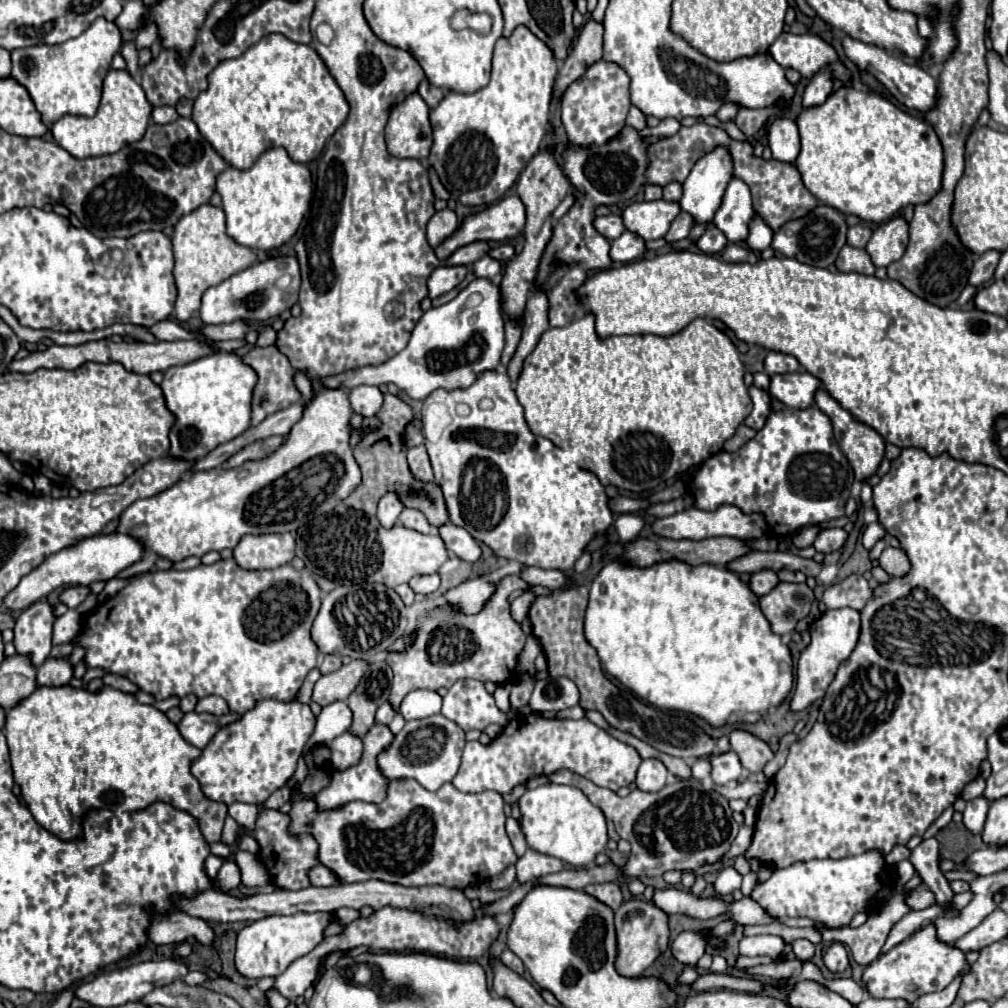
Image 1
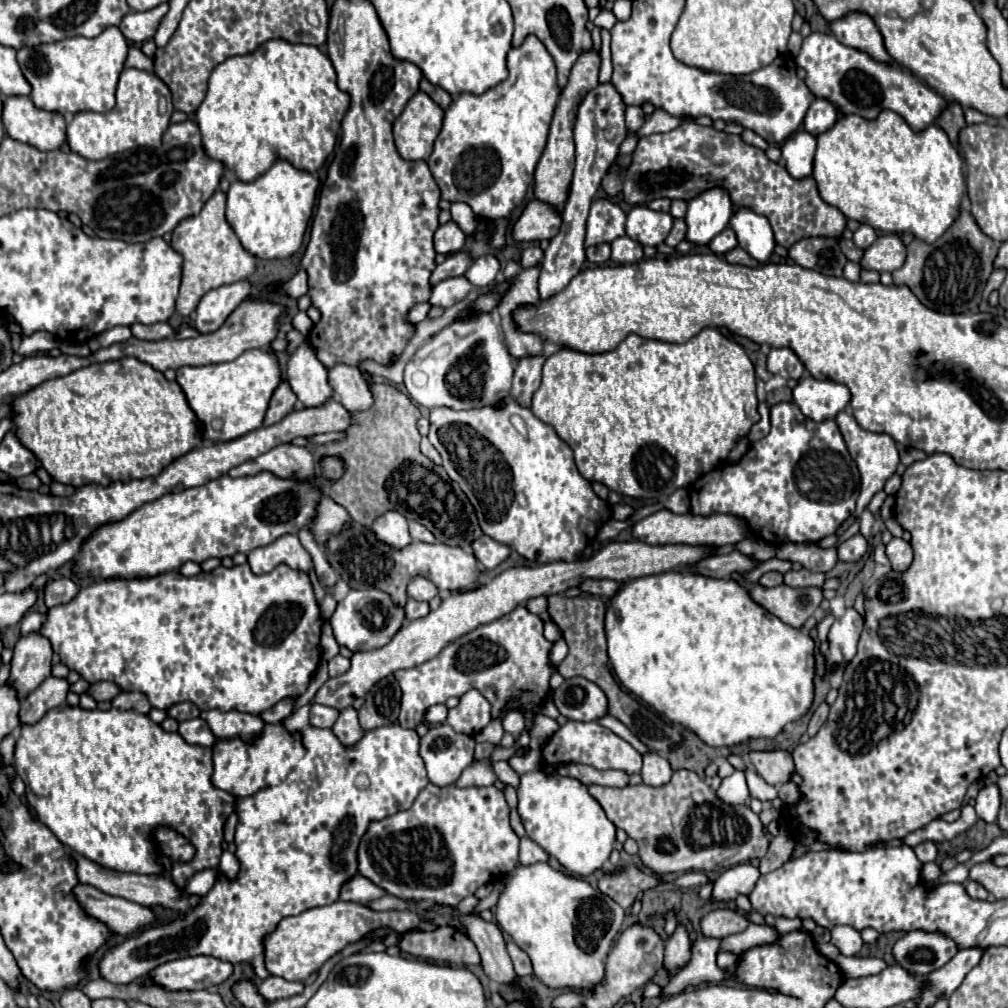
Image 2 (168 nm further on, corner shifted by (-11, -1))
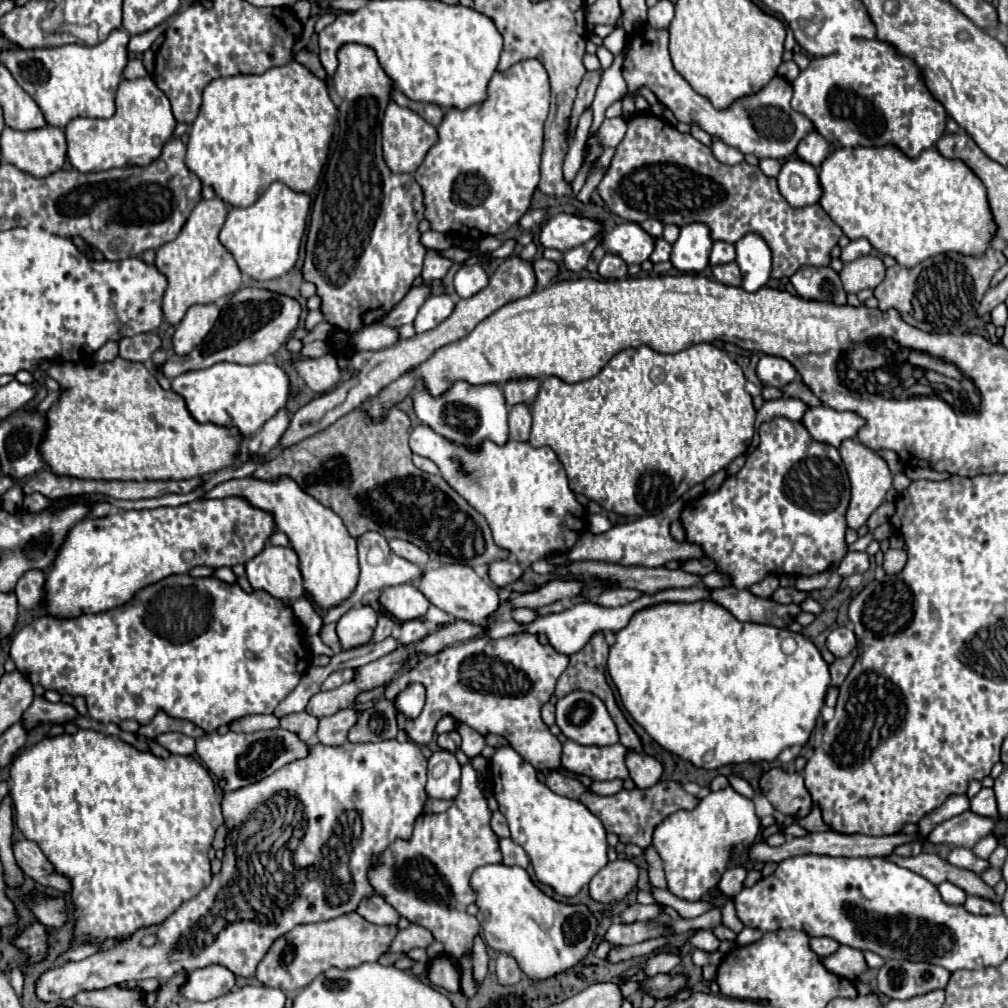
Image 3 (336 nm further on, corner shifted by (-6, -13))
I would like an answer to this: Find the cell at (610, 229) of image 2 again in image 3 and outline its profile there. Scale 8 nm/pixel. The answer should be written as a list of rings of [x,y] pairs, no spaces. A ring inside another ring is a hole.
[[[601,235],[591,239],[591,241],[587,241],[587,243],[583,243],[583,247],[575,247],[575,249],[567,251],[565,257],[563,257],[563,267],[567,271],[573,271],[573,273],[583,271],[587,261],[589,261],[589,257],[591,257],[591,253],[593,253],[593,249],[597,247],[597,243],[601,243]]]

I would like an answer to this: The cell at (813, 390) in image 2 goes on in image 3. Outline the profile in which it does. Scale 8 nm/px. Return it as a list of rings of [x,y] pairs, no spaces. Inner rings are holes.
[[[811,407],[803,417],[803,425],[815,441],[839,449],[845,439],[855,439],[859,427],[863,427],[863,417],[831,407]]]

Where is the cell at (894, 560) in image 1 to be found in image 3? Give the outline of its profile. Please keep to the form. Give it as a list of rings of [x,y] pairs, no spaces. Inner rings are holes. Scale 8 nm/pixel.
[[[889,549],[883,559],[883,569],[887,575],[895,575],[905,567],[905,561],[907,561],[907,553],[903,549]]]

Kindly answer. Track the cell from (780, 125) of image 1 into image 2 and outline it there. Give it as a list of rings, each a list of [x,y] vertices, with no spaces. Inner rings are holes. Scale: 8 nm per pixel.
[[[804,129],[792,133],[782,145],[782,165],[796,179],[812,173],[812,155],[816,153],[816,137]]]

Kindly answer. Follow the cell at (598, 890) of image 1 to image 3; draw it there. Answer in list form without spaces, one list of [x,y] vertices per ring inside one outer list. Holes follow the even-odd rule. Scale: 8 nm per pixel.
[[[629,859],[609,861],[589,883],[591,897],[603,905],[619,903],[637,887],[637,865]]]

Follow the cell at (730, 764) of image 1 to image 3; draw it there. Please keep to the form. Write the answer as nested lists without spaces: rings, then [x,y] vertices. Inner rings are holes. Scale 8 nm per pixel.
[[[727,787],[721,791],[711,791],[707,797],[703,797],[693,811],[675,811],[659,827],[653,831],[653,847],[657,849],[663,865],[665,865],[665,879],[667,879],[667,891],[677,895],[685,901],[699,901],[705,893],[715,889],[721,881],[721,875],[727,871],[727,867],[733,863],[733,857],[743,853],[757,837],[759,833],[759,817],[755,815],[753,801],[739,795],[735,789]]]

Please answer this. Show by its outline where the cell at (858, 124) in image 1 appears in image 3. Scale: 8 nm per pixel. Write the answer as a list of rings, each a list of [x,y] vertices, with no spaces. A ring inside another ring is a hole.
[[[863,147],[837,149],[831,153],[821,169],[819,179],[823,187],[821,207],[843,229],[849,239],[865,237],[881,255],[893,257],[903,267],[915,267],[927,257],[939,253],[961,253],[967,257],[981,257],[997,235],[997,223],[991,215],[985,185],[959,159],[943,157],[935,147],[925,149],[917,159],[905,157],[897,147]]]

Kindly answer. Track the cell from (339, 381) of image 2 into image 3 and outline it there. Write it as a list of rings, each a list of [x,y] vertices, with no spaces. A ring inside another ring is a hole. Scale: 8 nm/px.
[[[325,355],[319,359],[291,359],[291,367],[299,373],[299,377],[315,391],[323,393],[339,383],[341,371],[333,355]]]

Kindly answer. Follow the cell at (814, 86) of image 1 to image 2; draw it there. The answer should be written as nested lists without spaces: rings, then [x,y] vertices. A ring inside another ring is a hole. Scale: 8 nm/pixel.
[[[814,99],[806,117],[804,117],[804,129],[812,135],[820,135],[822,131],[830,129],[838,119],[836,107],[828,103],[828,99]]]

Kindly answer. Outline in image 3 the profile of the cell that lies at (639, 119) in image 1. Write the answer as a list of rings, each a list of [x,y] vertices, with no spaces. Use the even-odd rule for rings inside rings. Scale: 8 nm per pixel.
[[[615,117],[615,119],[605,119],[599,127],[599,141],[603,147],[617,147],[619,141],[623,139],[627,131],[627,119],[625,117]]]

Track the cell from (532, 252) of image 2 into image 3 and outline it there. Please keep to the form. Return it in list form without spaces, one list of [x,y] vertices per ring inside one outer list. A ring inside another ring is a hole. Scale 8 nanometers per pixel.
[[[535,259],[533,261],[535,275],[537,275],[537,289],[547,287],[559,275],[559,263],[549,259]]]

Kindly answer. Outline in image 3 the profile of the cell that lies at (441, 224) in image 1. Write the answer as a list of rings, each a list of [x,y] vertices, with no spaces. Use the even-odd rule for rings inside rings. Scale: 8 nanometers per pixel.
[[[427,251],[425,255],[425,265],[423,265],[423,281],[425,283],[431,283],[431,281],[439,281],[441,277],[445,277],[445,273],[449,271],[453,263],[445,257],[441,257],[437,251]]]

